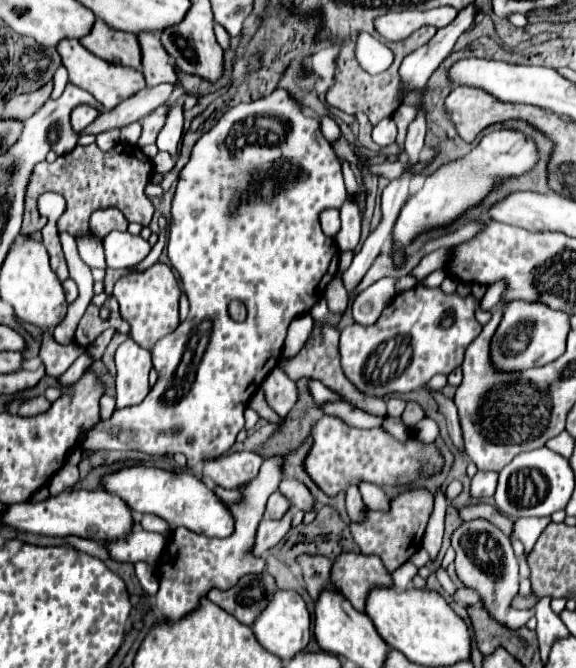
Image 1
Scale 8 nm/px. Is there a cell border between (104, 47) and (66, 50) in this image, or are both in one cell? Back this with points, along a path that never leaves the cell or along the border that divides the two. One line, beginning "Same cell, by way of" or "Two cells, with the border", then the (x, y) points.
Two cells, with the border (79, 39), (80, 44), (84, 48), (87, 48), (92, 54), (108, 62), (137, 69), (140, 68)

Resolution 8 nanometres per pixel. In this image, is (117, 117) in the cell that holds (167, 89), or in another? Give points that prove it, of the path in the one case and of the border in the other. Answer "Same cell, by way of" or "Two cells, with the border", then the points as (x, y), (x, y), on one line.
Same cell, by way of (141, 104)

